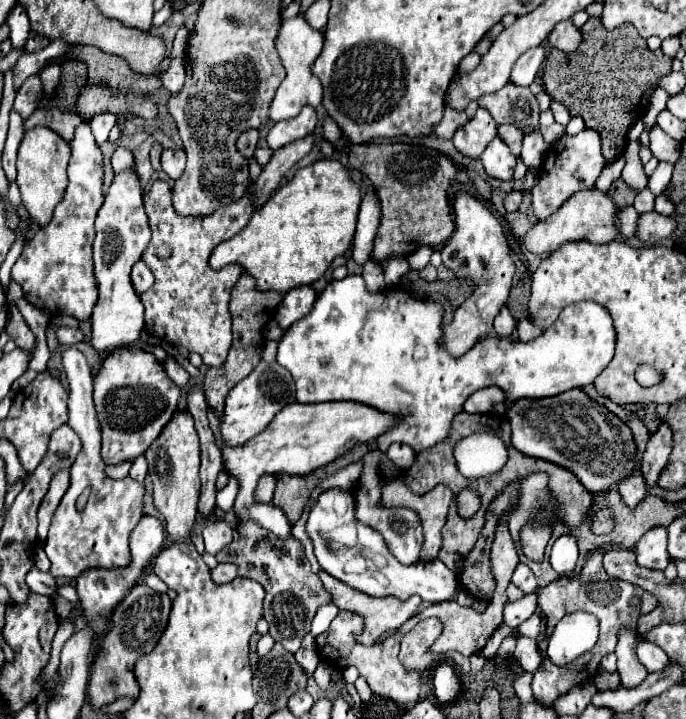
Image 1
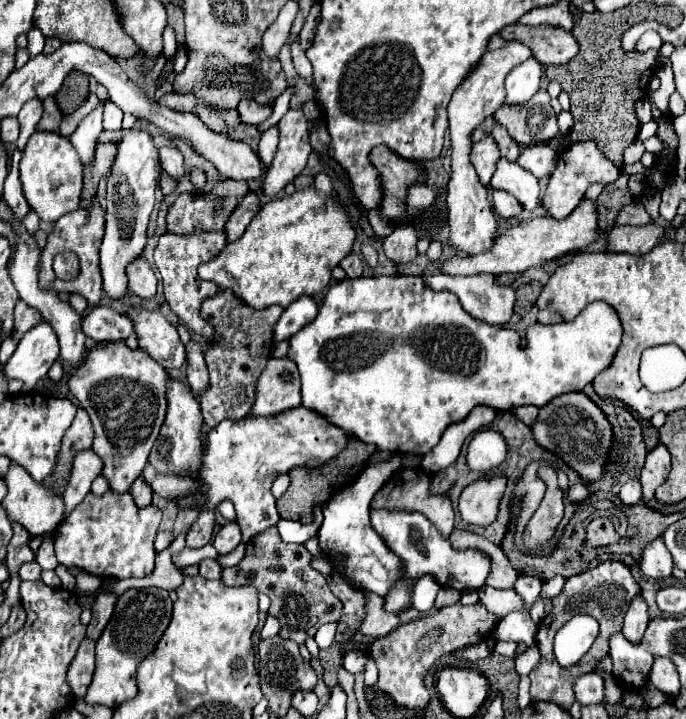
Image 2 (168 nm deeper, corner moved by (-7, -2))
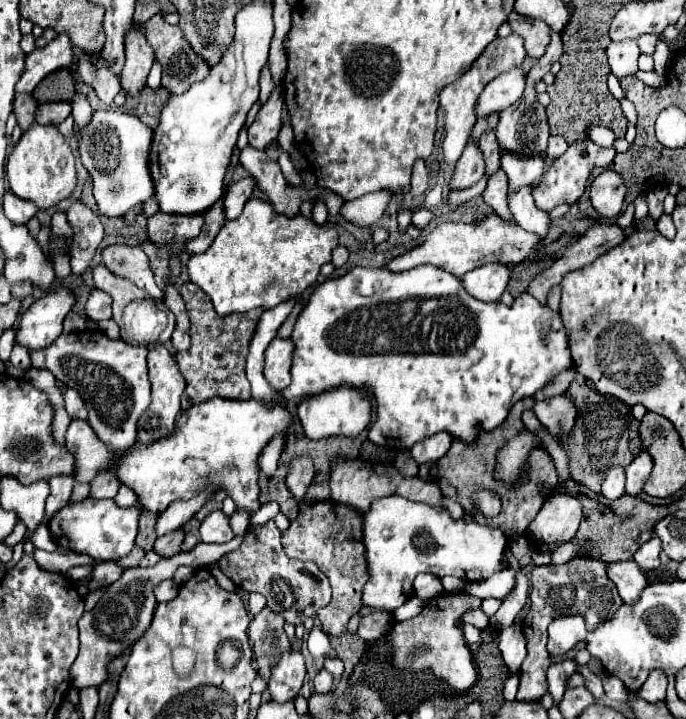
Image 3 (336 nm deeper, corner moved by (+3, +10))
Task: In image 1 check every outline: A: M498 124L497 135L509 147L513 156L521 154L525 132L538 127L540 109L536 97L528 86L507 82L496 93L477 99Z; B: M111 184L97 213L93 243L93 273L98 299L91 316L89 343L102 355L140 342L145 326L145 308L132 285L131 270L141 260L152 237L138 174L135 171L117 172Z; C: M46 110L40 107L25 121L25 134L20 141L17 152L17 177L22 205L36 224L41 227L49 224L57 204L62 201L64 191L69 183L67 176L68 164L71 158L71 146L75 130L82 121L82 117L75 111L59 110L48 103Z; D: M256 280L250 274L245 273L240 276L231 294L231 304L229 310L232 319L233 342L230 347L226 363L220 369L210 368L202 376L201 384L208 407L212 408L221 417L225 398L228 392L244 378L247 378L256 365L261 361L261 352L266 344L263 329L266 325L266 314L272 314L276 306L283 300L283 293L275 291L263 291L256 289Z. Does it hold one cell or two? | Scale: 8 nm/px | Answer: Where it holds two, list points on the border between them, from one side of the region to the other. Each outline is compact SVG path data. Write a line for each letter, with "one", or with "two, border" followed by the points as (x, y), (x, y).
A: two, border (498, 125), (501, 123), (512, 123), (524, 132)
B: one
C: two, border (25, 129), (35, 125), (44, 125), (53, 129), (68, 143)
D: one

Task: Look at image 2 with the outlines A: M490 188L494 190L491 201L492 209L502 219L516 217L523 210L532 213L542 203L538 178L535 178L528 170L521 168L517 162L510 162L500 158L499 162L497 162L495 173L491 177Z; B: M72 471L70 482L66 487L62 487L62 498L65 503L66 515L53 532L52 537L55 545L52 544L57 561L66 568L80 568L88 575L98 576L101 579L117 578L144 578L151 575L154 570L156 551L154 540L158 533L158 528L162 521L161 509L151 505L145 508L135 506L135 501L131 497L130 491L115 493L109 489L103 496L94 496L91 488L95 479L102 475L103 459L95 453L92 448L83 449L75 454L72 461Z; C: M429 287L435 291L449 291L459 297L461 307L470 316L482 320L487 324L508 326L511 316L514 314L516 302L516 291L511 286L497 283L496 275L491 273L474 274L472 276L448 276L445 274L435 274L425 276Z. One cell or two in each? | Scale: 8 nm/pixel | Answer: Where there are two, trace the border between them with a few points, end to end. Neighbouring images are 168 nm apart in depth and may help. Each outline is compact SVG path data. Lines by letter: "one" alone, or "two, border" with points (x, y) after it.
A: two, border (494, 191), (496, 189), (507, 191), (524, 209)
B: two, border (90, 493), (78, 504), (66, 515)
C: one

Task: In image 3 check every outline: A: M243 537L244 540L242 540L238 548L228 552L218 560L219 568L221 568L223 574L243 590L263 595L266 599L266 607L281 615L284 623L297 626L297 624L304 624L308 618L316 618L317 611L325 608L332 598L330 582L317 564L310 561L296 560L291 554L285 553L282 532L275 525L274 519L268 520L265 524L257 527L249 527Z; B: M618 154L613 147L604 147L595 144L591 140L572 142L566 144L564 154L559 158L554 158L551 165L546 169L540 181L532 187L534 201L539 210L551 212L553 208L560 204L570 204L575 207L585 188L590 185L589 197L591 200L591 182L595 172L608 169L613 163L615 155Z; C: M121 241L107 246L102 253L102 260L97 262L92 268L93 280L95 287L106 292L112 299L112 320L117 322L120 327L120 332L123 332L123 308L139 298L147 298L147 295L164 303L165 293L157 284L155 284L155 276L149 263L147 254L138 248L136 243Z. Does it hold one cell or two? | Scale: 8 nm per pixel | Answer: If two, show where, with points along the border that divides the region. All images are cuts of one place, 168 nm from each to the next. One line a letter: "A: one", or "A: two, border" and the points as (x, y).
A: one
B: one
C: two, border (101, 261), (113, 273), (128, 279), (147, 294)

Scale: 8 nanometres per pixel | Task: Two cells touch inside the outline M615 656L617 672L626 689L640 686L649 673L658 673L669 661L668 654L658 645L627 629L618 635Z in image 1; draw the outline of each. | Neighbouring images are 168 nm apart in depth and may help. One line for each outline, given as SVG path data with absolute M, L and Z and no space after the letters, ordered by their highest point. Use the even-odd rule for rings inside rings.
M624 629L618 635L615 649L617 657L617 672L621 678L622 686L626 689L636 688L648 677L648 670L641 665L636 654L637 642L640 639L638 633Z
M640 638L636 646L636 654L641 665L645 666L648 673L658 673L668 665L668 654L660 649L658 645L653 642L645 641Z

